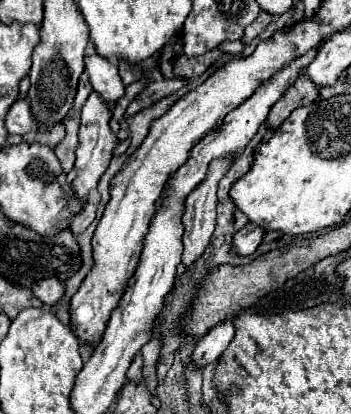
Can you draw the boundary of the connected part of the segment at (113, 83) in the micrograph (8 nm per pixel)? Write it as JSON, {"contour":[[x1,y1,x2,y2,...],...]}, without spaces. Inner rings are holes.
{"contour":[[86,55,86,75,96,93,108,103,116,103,124,95,124,85,118,75,118,67,114,67,108,59,100,55]]}

